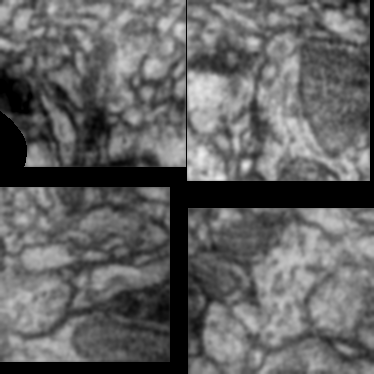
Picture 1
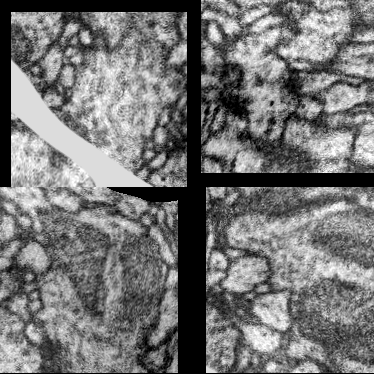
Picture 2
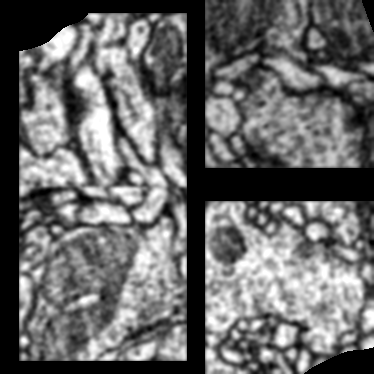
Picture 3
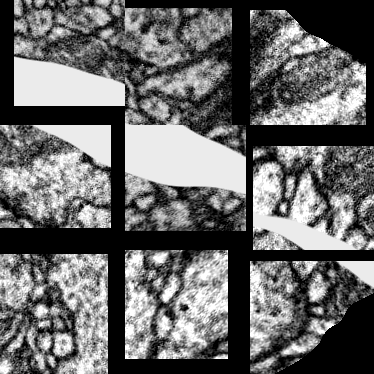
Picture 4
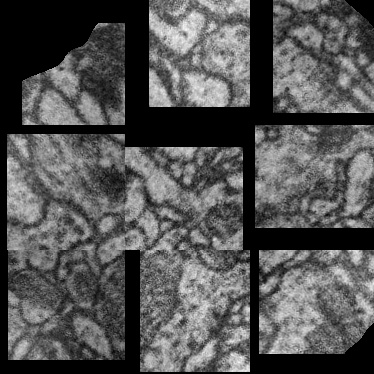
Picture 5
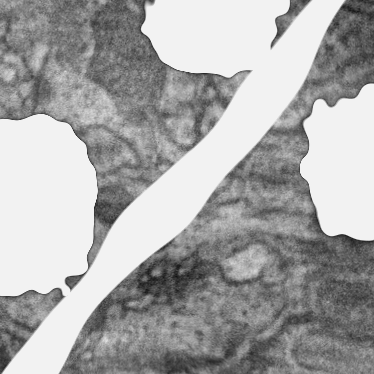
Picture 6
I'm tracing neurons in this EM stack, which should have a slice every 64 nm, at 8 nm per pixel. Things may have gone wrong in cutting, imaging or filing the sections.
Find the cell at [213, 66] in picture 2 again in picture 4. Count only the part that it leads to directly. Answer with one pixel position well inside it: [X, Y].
[86, 20]

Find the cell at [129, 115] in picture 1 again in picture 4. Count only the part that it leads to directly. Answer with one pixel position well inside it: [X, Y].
[169, 292]

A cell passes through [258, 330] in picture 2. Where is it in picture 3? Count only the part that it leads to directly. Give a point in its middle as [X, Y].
[296, 78]

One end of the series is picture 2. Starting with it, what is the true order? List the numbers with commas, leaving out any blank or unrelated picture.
2, 4, 3, 6, 5, 1

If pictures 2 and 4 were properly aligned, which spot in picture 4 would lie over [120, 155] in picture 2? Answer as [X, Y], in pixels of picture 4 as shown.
[129, 311]

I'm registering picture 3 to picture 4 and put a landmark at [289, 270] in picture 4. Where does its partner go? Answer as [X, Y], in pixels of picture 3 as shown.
[301, 99]

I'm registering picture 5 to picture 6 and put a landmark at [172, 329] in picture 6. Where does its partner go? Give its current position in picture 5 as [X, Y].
[304, 82]

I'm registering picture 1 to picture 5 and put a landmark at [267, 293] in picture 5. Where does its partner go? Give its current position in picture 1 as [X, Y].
[227, 162]

